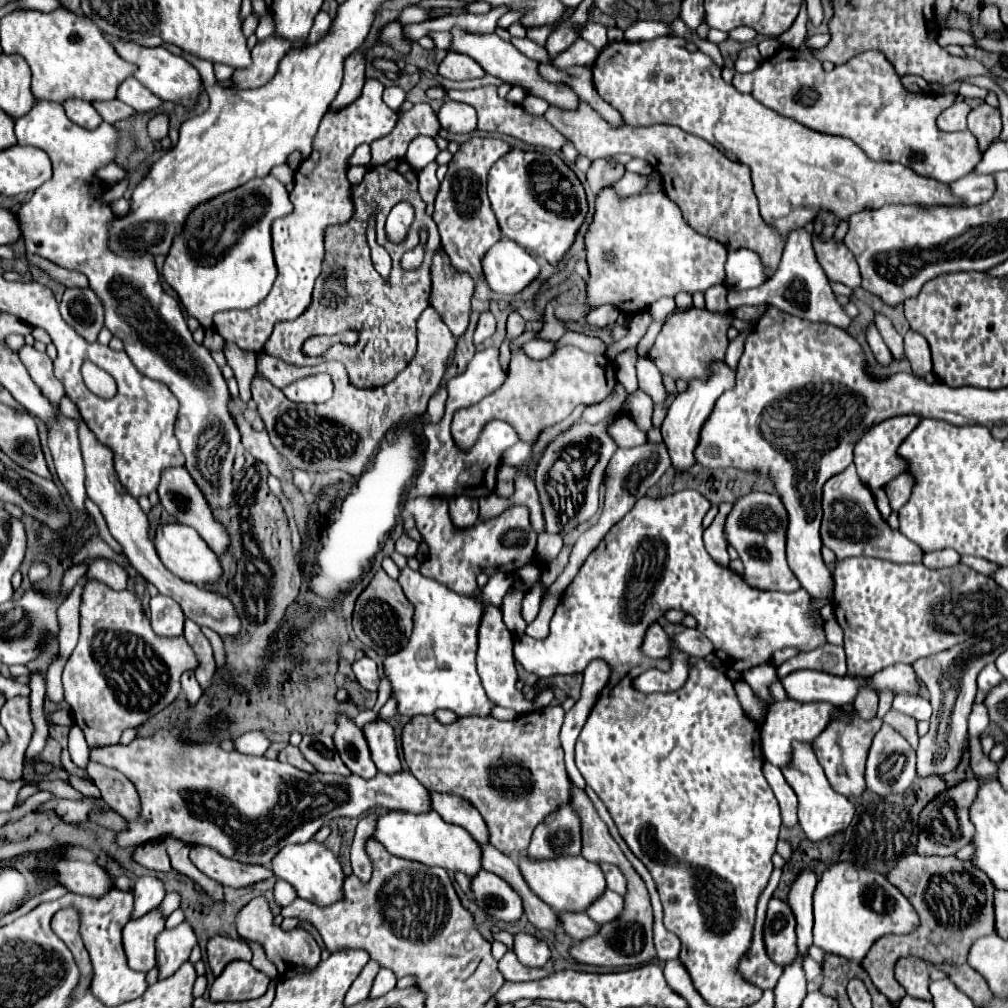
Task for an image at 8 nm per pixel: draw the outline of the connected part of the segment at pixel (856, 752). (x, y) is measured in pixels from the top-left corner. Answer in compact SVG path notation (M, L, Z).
M841 705L839 709L843 709L843 713L851 713L851 721L831 721L831 725L827 725L827 729L815 739L815 745L813 751L821 763L821 767L825 769L825 775L831 783L831 787L853 799L853 797L859 797L863 791L865 791L865 761L867 761L867 753L869 753L869 747L871 747L871 741L873 741L873 735L879 731L881 727L881 719L879 717L873 717L871 721L867 719L861 719L851 705Z

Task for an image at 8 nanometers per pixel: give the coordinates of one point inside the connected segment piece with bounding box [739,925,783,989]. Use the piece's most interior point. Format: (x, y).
(756, 968)

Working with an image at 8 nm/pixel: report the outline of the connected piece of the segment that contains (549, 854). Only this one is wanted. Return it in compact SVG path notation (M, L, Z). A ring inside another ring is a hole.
M571 803L559 807L535 827L531 845L525 853L535 859L555 859L559 855L581 853L579 815L571 807Z

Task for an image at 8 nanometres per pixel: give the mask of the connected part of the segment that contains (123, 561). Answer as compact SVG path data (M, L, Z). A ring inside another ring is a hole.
M98 535L90 539L83 547L77 550L72 556L73 565L79 564L85 559L103 557L117 562L124 569L130 566L125 555L114 552Z

